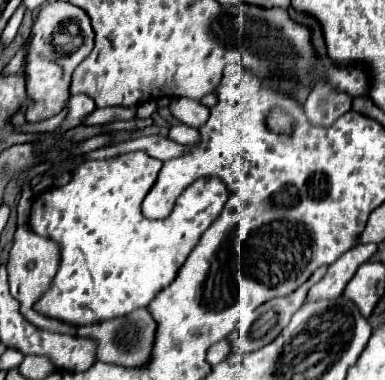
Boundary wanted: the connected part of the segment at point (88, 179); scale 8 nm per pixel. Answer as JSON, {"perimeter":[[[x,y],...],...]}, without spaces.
{"perimeter":[[[144,150],[120,154],[108,160],[86,160],[72,170],[68,184],[48,188],[32,200],[28,218],[30,230],[34,230],[34,234],[38,236],[54,240],[60,246],[60,266],[50,290],[46,290],[40,296],[38,304],[34,304],[38,312],[42,312],[44,316],[54,316],[56,320],[72,326],[98,324],[114,316],[126,316],[126,312],[134,312],[134,308],[148,306],[154,296],[176,278],[180,266],[200,240],[202,232],[222,212],[230,190],[226,190],[222,180],[218,180],[216,176],[196,180],[190,188],[186,188],[186,192],[180,194],[172,214],[166,220],[150,220],[142,216],[140,204],[154,184],[160,166],[162,162],[148,156]]]}

